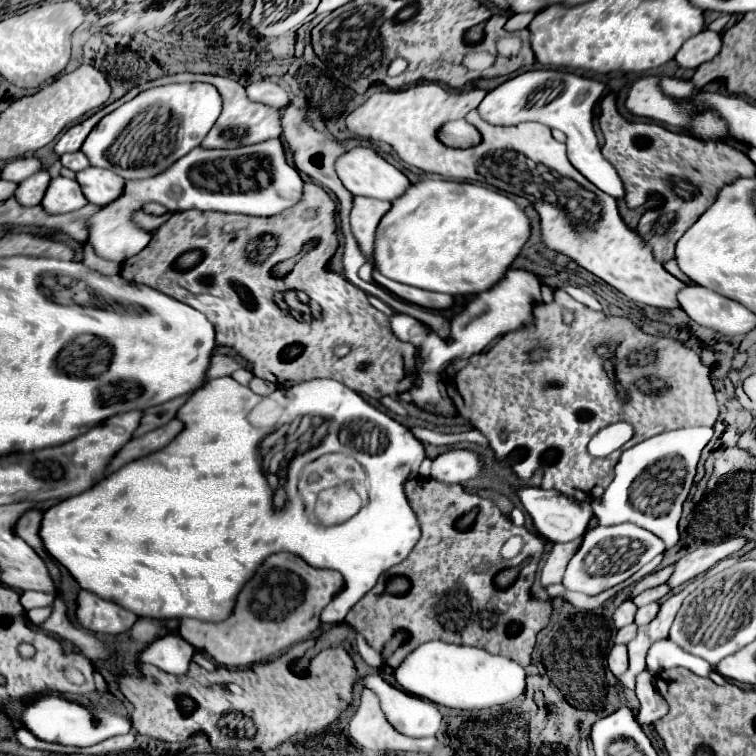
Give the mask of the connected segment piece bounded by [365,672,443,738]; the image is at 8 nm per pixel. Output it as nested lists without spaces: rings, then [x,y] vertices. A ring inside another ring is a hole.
[[[375,672],[365,676],[365,688],[371,688],[379,694],[389,722],[401,734],[411,738],[425,738],[439,732],[443,714],[433,702],[391,686]]]

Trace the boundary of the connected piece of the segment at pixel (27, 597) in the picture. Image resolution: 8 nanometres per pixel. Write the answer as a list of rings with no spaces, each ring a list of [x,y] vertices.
[[[25,591],[20,595],[21,604],[26,610],[47,607],[53,604],[53,594],[46,594],[37,591]]]

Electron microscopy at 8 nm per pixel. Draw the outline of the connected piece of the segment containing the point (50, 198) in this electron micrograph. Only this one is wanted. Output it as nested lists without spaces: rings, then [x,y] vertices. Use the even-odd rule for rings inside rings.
[[[53,178],[49,184],[49,190],[43,196],[41,206],[51,214],[63,214],[79,210],[87,204],[87,198],[81,194],[81,188],[75,180],[69,178]]]

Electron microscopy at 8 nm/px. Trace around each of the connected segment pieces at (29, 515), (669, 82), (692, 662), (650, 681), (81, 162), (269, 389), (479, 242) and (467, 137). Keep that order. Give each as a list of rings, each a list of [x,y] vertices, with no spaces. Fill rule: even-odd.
[[[29,508],[29,510],[23,514],[23,518],[17,520],[15,532],[17,532],[25,542],[29,542],[29,544],[37,550],[39,556],[45,556],[45,552],[43,552],[43,542],[41,542],[41,538],[37,536],[39,516],[41,516],[41,512],[39,512],[37,508]]]
[[[661,78],[661,88],[665,90],[665,94],[673,96],[673,98],[687,98],[693,92],[697,92],[697,88],[689,82],[689,80],[677,80],[677,78]]]
[[[663,638],[651,646],[649,656],[647,656],[647,666],[649,670],[655,670],[655,672],[683,666],[697,676],[709,676],[711,672],[715,672],[715,668],[709,666],[709,662],[681,650],[681,646],[677,646],[669,638]]]
[[[641,672],[637,676],[635,693],[641,702],[641,708],[637,712],[639,724],[651,724],[669,712],[669,706],[665,706],[665,700],[661,698],[659,690],[655,688],[655,676],[653,674]]]
[[[71,152],[71,154],[63,154],[61,156],[61,164],[73,172],[79,172],[79,170],[85,170],[89,168],[89,160],[85,158],[83,152]]]
[[[253,378],[251,384],[249,384],[249,388],[251,388],[255,394],[260,394],[262,396],[266,394],[266,396],[268,396],[275,391],[276,386],[273,386],[271,382],[261,380],[261,378]]]
[[[425,173],[423,178],[427,176],[432,180],[411,184],[409,190],[393,202],[393,208],[383,216],[375,242],[379,272],[401,284],[451,296],[469,296],[491,290],[527,244],[531,236],[529,218],[510,196],[493,186],[482,182],[447,181],[433,173]]]
[[[465,120],[447,122],[439,130],[439,138],[441,138],[441,142],[445,142],[447,146],[453,146],[453,148],[471,148],[471,146],[481,144],[481,132]]]

